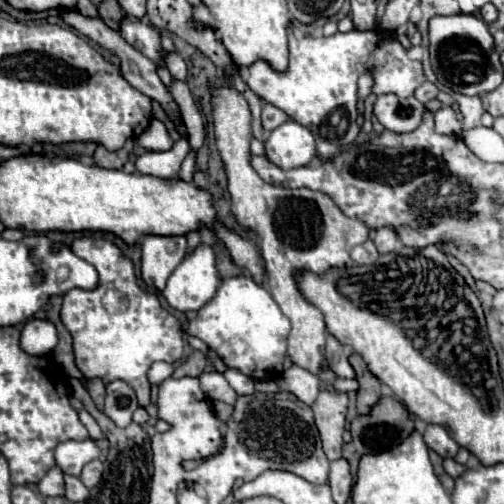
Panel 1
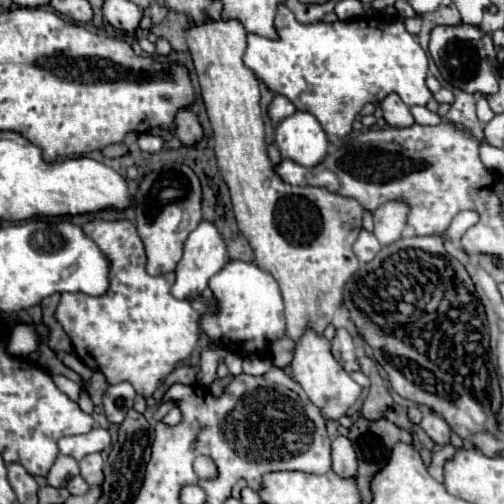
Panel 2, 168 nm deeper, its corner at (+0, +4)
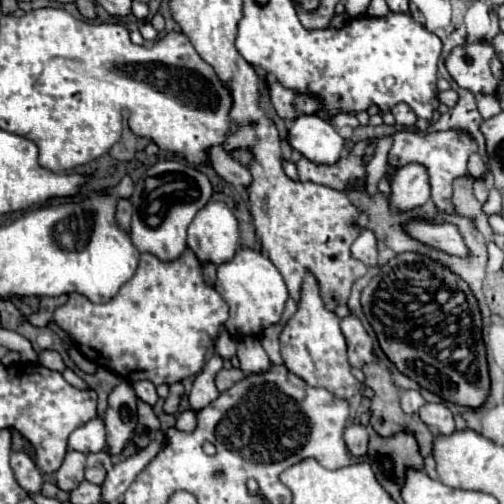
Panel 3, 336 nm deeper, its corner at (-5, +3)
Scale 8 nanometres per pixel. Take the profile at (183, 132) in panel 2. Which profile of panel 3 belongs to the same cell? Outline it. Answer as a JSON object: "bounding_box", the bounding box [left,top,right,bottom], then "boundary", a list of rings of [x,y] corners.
{"bounding_box":[206,147,252,187],"boundary":[[[210,147],[206,153],[208,153],[208,163],[224,181],[244,187],[252,181],[250,171],[244,165],[240,165],[234,157],[230,157],[222,147]]]}

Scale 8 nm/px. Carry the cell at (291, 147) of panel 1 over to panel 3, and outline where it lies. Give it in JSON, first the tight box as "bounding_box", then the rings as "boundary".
{"bounding_box":[288,115,344,165],"boundary":[[[298,115],[288,131],[288,143],[318,165],[334,165],[344,149],[344,139],[318,115]]]}

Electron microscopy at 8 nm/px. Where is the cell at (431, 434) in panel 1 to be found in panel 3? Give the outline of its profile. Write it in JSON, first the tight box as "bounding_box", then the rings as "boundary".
{"bounding_box":[420,403,456,435],"boundary":[[[426,403],[422,409],[420,409],[420,419],[432,427],[436,433],[440,435],[452,435],[456,431],[454,427],[454,417],[450,413],[448,407],[444,405],[436,405],[436,403]]]}

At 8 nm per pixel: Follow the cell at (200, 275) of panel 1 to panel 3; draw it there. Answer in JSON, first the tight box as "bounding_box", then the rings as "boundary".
{"bounding_box":[188,201,238,265],"boundary":[[[210,201],[188,227],[188,247],[202,265],[228,263],[238,249],[238,221],[218,201]]]}

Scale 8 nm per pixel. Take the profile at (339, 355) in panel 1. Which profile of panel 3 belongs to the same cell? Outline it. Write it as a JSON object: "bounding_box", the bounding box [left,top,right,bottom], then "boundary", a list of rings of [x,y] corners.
{"bounding_box":[342,315,374,367],"boundary":[[[348,315],[342,323],[342,333],[348,343],[348,359],[352,367],[362,367],[364,363],[374,359],[374,349],[372,349],[372,339],[364,331],[362,323],[358,317]]]}

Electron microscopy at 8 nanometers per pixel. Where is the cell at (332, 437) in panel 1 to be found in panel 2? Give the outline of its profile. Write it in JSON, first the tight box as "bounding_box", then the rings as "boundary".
{"bounding_box":[291,326,361,418],"boundary":[[[307,326],[301,334],[301,338],[293,346],[293,360],[291,360],[293,378],[301,384],[305,394],[311,398],[313,404],[317,404],[325,418],[341,418],[353,402],[361,394],[361,386],[351,380],[351,376],[343,370],[343,366],[333,358],[331,354],[331,340],[327,340],[323,334],[317,334],[311,326]]]}

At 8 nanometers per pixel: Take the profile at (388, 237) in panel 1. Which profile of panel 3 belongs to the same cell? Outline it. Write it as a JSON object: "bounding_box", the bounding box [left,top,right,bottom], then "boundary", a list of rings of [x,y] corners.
{"bounding_box":[390,165,430,215],"boundary":[[[406,165],[392,179],[390,209],[398,215],[422,207],[430,199],[430,183],[422,165]]]}

